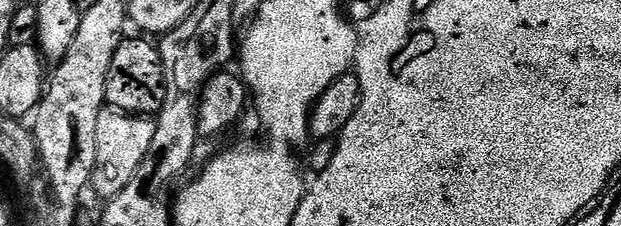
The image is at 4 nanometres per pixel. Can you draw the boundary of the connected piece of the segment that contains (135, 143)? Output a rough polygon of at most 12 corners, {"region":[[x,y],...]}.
{"region":[[106,107],[91,192],[107,203],[134,179],[156,122]]}

